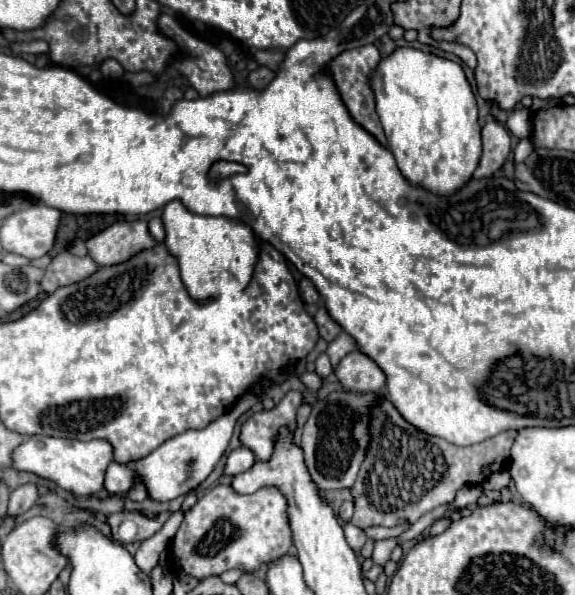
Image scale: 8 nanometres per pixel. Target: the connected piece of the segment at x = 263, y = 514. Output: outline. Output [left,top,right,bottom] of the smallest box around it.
[171,483,293,579]

